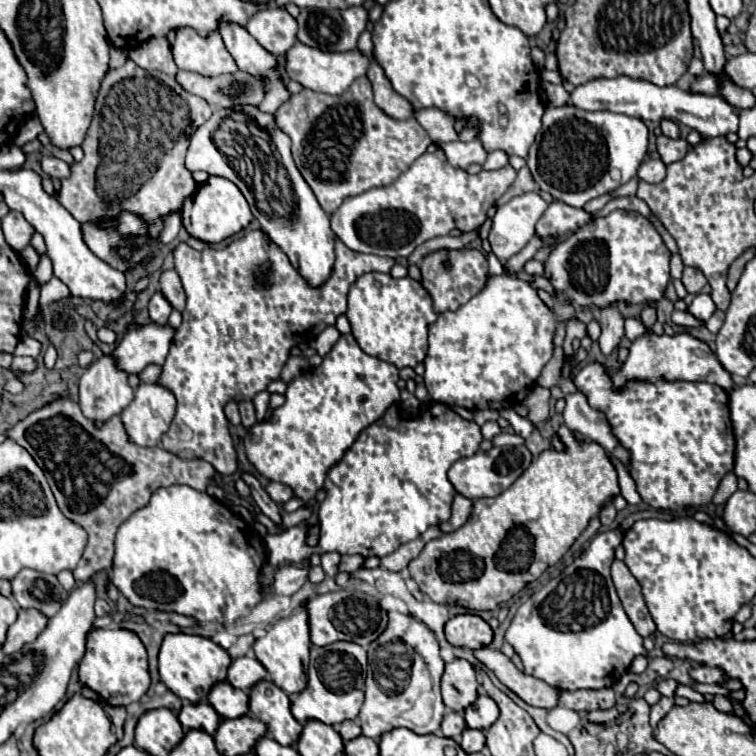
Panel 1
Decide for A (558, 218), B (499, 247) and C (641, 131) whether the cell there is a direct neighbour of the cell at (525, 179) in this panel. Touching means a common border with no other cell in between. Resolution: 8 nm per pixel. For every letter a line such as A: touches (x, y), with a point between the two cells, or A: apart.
A: apart
B: touches (516, 195)
C: touches (532, 176)

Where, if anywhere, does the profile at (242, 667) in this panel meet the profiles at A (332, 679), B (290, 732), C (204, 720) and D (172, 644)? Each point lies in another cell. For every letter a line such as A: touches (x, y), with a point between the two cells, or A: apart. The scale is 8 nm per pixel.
A: apart
B: touches (256, 682)
C: apart
D: touches (228, 669)

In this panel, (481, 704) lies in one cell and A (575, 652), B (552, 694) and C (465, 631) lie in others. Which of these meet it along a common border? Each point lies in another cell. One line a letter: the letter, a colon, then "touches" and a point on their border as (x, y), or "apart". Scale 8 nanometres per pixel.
A: apart
B: apart
C: apart

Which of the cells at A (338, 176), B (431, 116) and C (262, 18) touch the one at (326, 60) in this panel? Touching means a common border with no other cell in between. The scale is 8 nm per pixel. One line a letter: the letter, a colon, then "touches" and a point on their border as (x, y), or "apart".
A: touches (333, 94)
B: apart
C: touches (289, 47)

